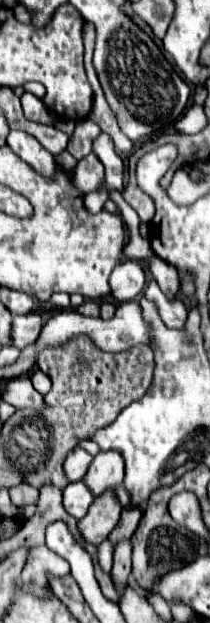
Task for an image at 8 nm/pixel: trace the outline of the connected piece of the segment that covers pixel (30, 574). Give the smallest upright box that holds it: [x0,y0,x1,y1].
[20,550,70,598]

